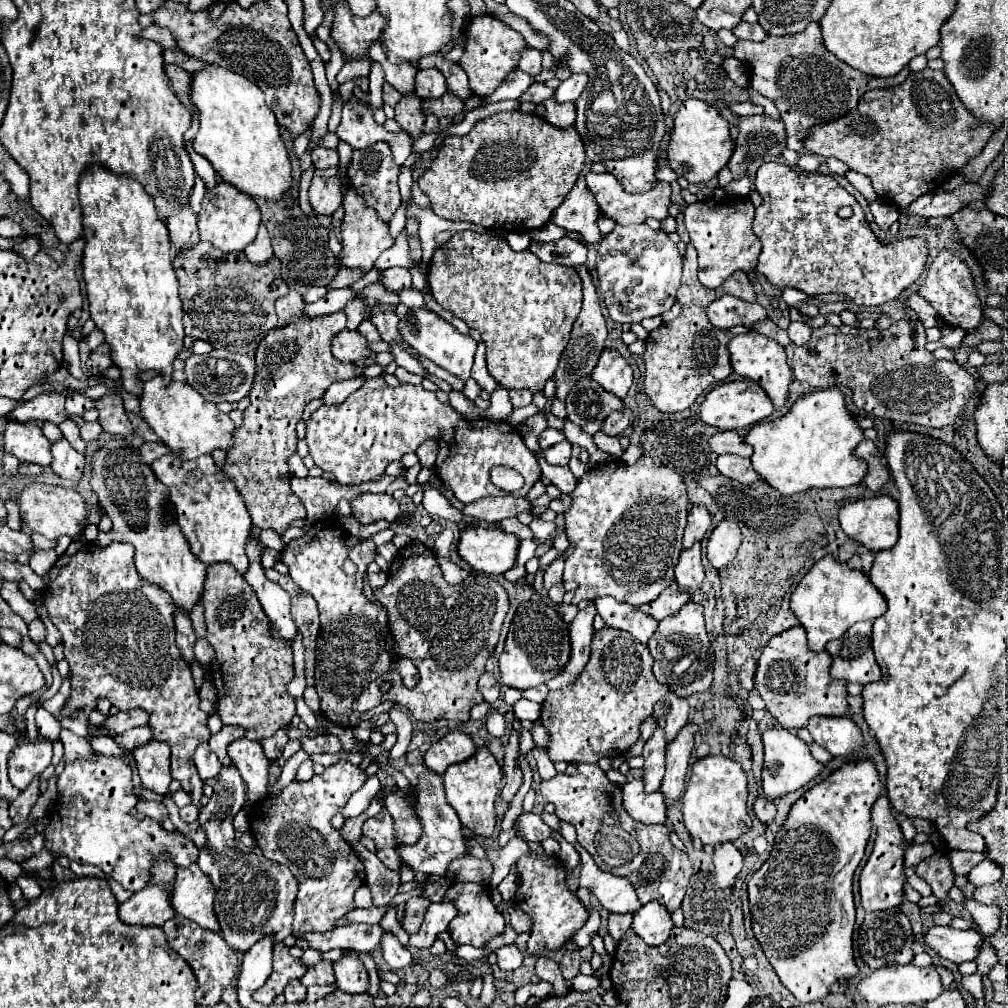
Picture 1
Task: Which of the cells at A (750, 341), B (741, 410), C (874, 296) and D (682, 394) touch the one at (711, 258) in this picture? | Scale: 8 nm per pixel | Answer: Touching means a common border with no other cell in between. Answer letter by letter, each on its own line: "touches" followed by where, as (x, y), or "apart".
A: apart
B: apart
C: touches (758, 237)
D: touches (702, 282)

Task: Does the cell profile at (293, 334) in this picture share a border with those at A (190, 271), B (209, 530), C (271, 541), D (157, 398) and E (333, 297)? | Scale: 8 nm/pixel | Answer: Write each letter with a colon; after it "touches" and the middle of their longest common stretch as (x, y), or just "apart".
A: touches (263, 337)
B: touches (240, 494)
C: touches (272, 528)
D: touches (231, 439)
E: touches (321, 316)

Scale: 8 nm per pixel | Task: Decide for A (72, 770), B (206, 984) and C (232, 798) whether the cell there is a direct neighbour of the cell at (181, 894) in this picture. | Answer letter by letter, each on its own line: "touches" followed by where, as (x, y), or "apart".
A: touches (187, 865)
B: touches (198, 924)
C: touches (214, 894)

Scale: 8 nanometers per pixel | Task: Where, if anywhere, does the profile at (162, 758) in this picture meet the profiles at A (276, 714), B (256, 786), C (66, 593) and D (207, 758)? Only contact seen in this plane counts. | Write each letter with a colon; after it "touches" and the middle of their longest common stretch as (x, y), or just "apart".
A: apart
B: apart
C: touches (169, 755)
D: apart

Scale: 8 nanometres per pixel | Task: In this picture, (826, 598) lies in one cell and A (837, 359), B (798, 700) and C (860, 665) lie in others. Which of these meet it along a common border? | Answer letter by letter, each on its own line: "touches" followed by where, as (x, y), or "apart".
A: apart
B: touches (806, 640)
C: touches (847, 630)

